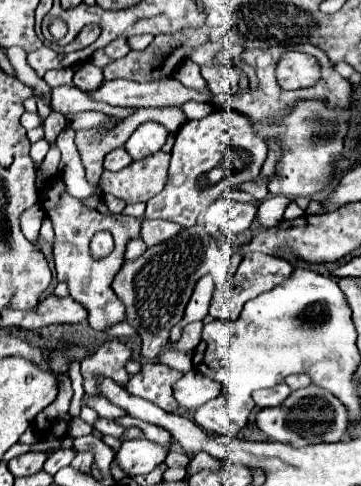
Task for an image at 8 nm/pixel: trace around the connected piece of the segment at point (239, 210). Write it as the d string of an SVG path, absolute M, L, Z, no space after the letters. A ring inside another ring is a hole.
M217 199L205 211L205 227L217 229L223 235L239 235L251 227L255 219L255 203L239 203L231 199Z

